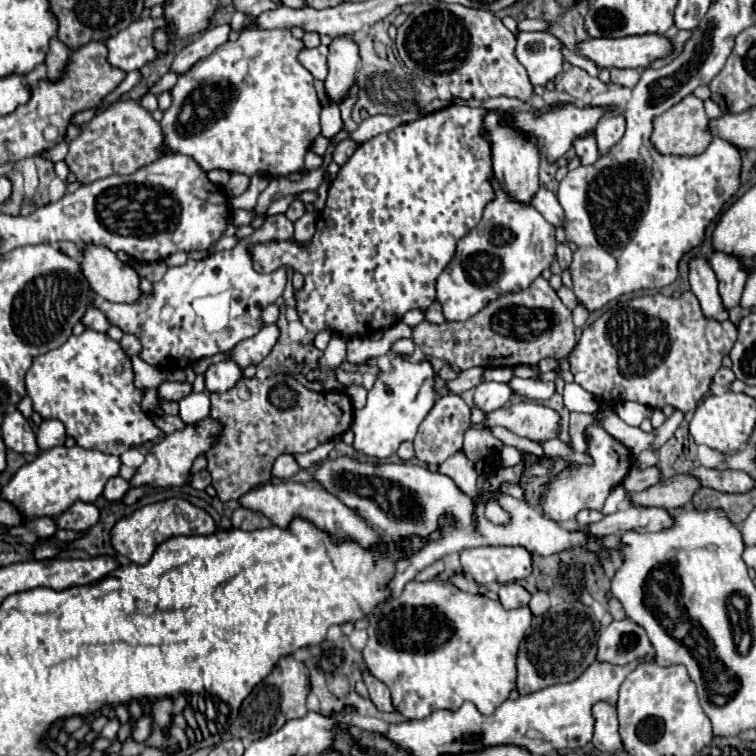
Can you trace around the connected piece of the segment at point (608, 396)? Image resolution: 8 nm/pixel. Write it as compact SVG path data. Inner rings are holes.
M692 291L682 293L678 299L656 293L618 303L614 309L602 313L592 325L582 331L582 337L576 343L576 349L569 354L568 361L574 381L588 393L592 393L600 403L616 405L618 401L636 401L652 409L672 405L686 413L694 411L706 397L712 377L722 367L722 359L730 353L734 341L734 323L706 319Z

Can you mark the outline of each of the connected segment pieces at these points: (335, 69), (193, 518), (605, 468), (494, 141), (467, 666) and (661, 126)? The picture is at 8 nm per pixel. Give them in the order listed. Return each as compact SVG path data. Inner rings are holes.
M336 37L330 43L330 55L328 55L328 77L324 81L326 93L332 97L332 101L340 101L350 85L354 83L354 75L360 63L358 55L358 43L352 37Z
M170 499L170 501L162 501L162 503L154 503L154 505L146 505L138 511L134 511L130 517L120 519L114 529L112 529L112 547L116 549L116 553L124 555L126 559L130 559L132 563L148 563L154 549L158 549L158 545L162 545L164 541L168 541L170 537L180 537L180 535L210 535L216 531L214 519L190 505L184 499Z
M590 425L590 427L586 427L586 433L592 435L590 457L594 459L594 465L592 467L582 465L580 469L568 467L566 471L562 471L558 477L554 477L550 481L550 489L542 497L544 513L550 519L558 521L558 523L576 519L576 515L582 509L596 509L596 511L600 511L604 501L606 501L606 497L608 497L608 493L610 493L610 489L614 485L618 485L618 483L622 483L622 479L628 475L630 465L632 465L632 453L622 443L618 443L614 437L610 437L602 427Z
M488 109L484 123L482 123L482 137L490 143L494 175L502 183L502 189L512 199L530 203L534 191L540 187L540 183L538 183L540 151L538 151L536 139L532 135L514 127L514 123L510 121L510 113L512 113L512 109Z
M410 581L404 591L400 593L400 597L384 603L380 607L380 611L370 617L370 623L368 623L368 643L362 651L364 655L364 663L366 663L366 669L376 677L380 679L392 693L392 701L394 701L394 707L398 713L402 713L406 719L410 721L416 721L416 719L424 719L428 717L432 711L438 711L438 709L458 709L464 701L472 701L478 711L482 715L492 715L494 709L508 699L510 691L516 689L516 651L518 651L518 645L520 641L524 639L524 633L526 629L530 627L532 623L532 611L530 607L520 607L520 609L504 609L498 601L492 601L488 599L486 595L472 595L472 593L466 593L466 591L460 591L456 585L452 583L440 583L440 581L426 581L426 583L418 583L418 581Z
M696 95L684 97L678 105L668 109L664 115L654 119L654 133L652 143L660 153L670 155L698 155L702 153L712 141L712 133L708 133L708 117L704 111L704 101Z

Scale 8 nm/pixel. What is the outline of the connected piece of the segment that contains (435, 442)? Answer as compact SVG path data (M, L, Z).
M444 395L436 401L432 411L426 415L426 419L418 427L418 435L414 439L416 457L422 463L436 463L440 465L450 455L462 449L462 435L470 427L470 409L464 403L460 395Z

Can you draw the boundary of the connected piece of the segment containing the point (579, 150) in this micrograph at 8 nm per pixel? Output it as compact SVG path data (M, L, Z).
M588 133L588 137L578 137L574 141L574 149L576 149L576 155L582 159L584 165L590 165L590 163L594 163L600 157L600 153L596 149L594 133Z

